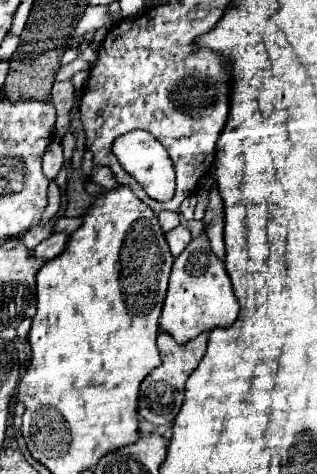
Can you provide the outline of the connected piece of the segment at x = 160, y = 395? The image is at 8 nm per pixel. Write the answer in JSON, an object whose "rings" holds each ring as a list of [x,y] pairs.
{"rings":[[[159,334],[157,338],[157,348],[161,352],[161,366],[155,368],[143,382],[141,382],[141,394],[139,394],[139,414],[151,422],[151,424],[171,424],[175,416],[181,410],[183,404],[183,390],[187,378],[193,374],[193,370],[199,366],[201,358],[205,356],[207,350],[207,334],[201,334],[193,338],[187,346],[177,344],[171,336]]]}

